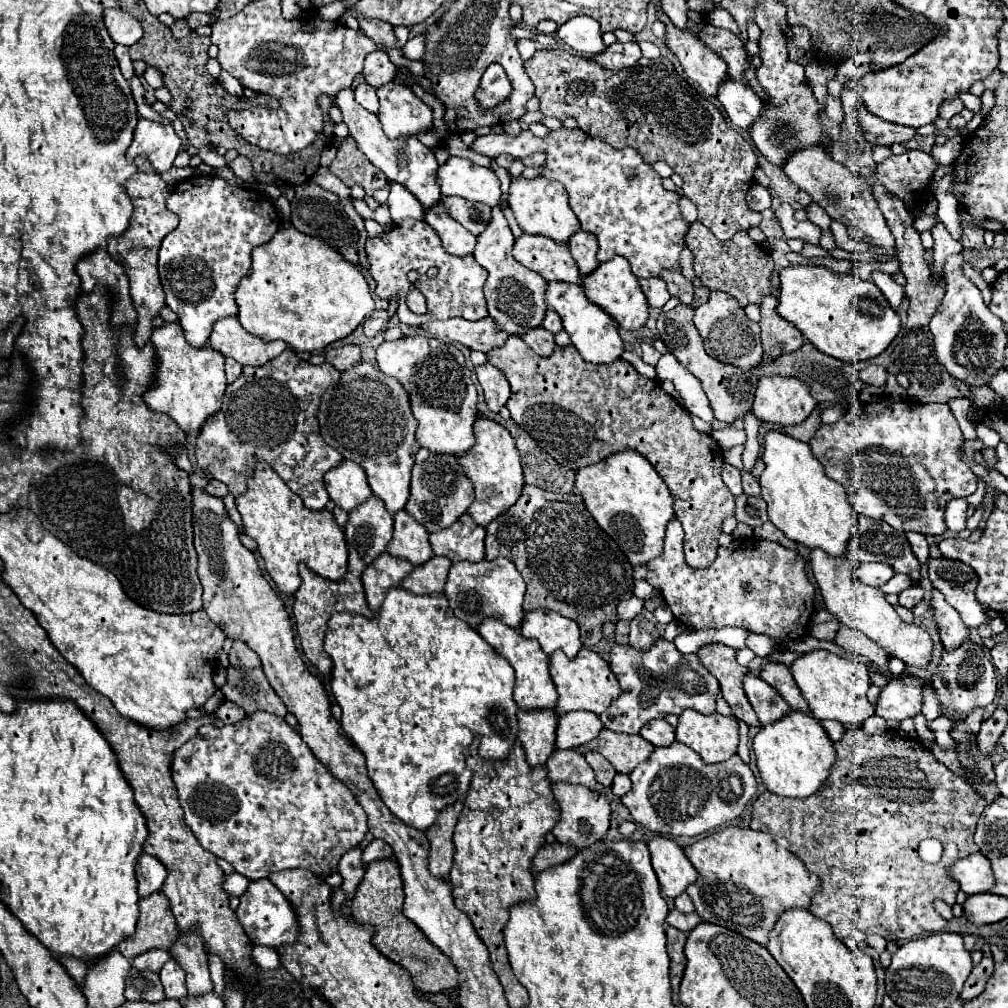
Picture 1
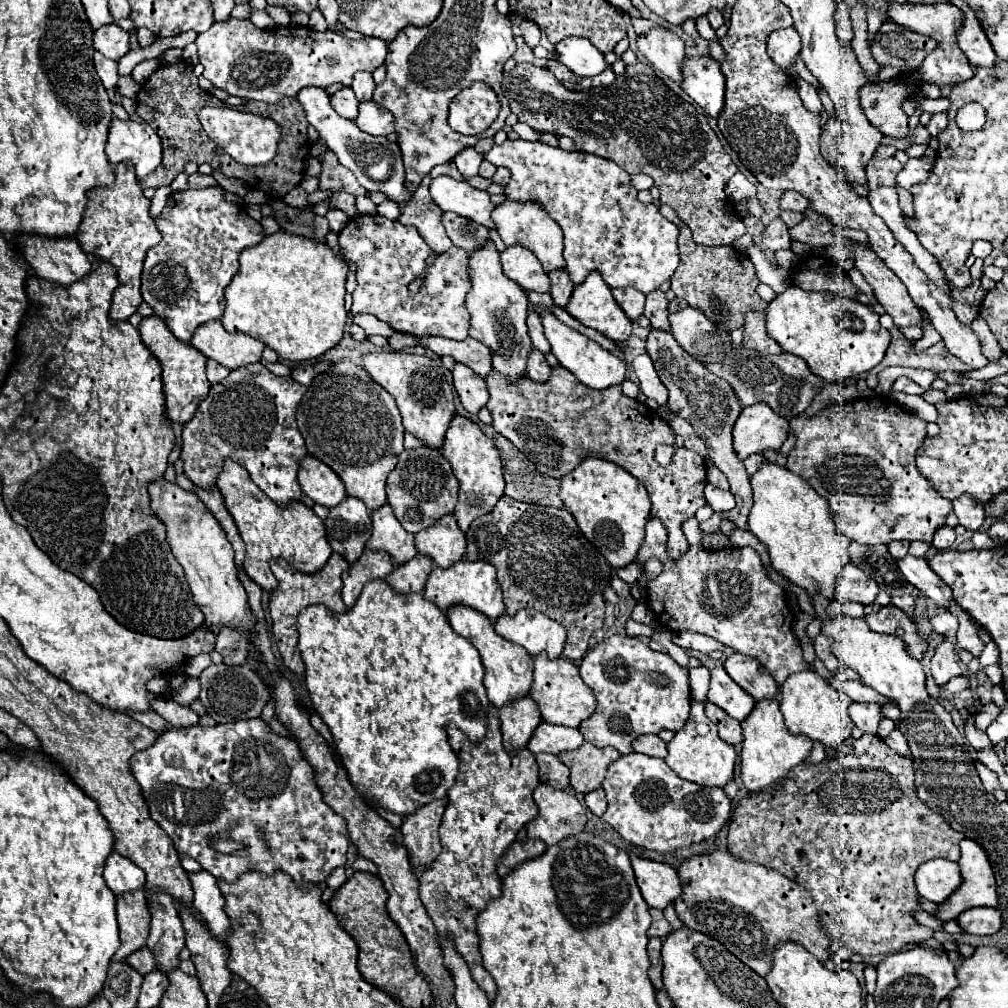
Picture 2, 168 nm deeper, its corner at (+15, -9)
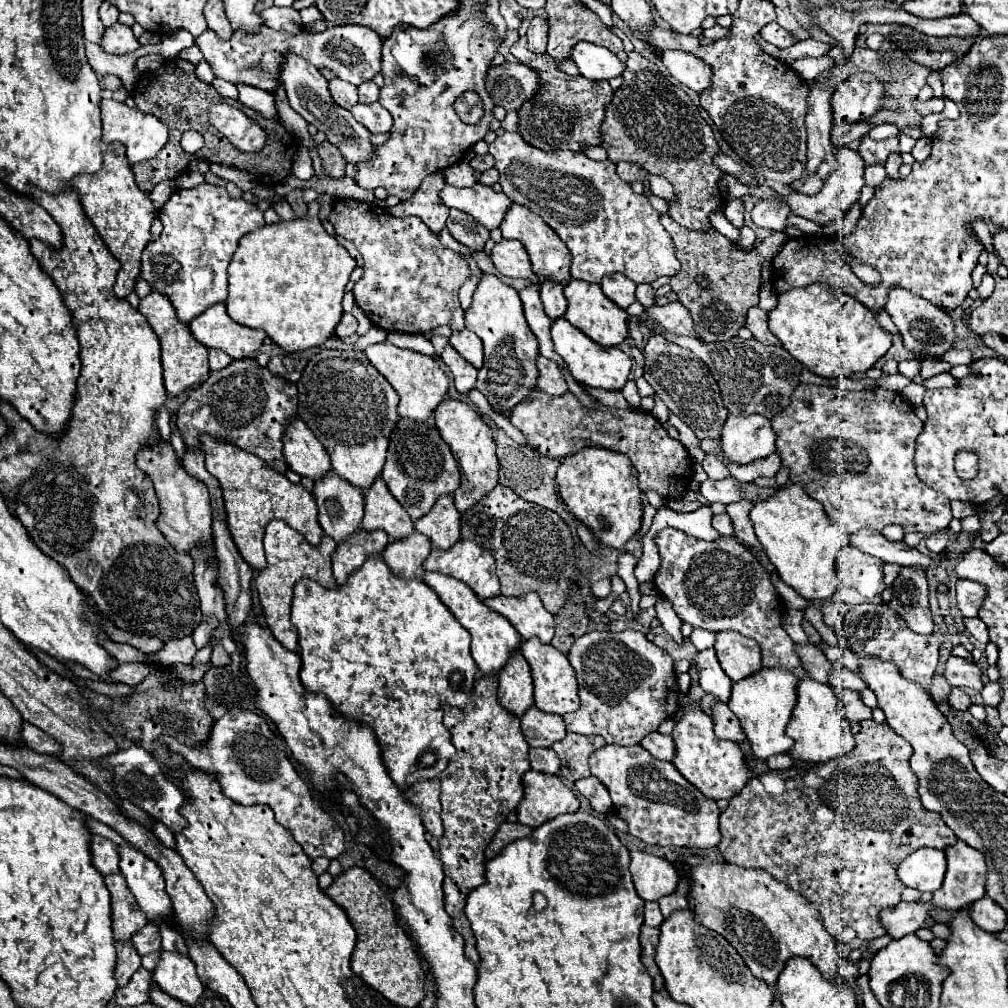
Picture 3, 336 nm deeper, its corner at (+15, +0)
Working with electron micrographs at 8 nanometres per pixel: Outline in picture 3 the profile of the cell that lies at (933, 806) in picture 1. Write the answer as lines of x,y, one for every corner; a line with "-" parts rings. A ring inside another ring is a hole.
867,719
861,723
861,731
855,735
855,741
853,751
837,759
819,765
797,763
787,769
787,789
783,795
769,795
757,777
749,779
719,817
723,835
719,851
723,853
723,859
741,867
765,869
769,875
799,891
815,907
819,907
823,925
831,935
837,929
851,927
837,936
837,941
844,944
854,940
856,933
861,941
885,935
879,913
901,901
905,885
897,877
897,867
907,855
921,847
947,849
959,841
939,813
927,811
921,805
917,777
909,767
913,747
909,747
901,735
897,735
887,723
879,725
873,719

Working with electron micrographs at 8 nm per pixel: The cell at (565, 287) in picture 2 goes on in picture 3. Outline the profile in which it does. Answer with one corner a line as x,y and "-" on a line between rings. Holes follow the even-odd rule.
545,279
541,289
541,301
545,305
545,313
551,317
551,319
557,319
557,317
563,317
565,315
565,309
567,309
567,299
565,299
565,293
563,293
563,285
557,283
557,281
551,281
551,279

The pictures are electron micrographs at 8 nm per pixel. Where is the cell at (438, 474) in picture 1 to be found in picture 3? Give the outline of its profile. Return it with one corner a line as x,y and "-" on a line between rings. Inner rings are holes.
399,419
389,443
387,463
383,467
381,479
387,483
391,495
401,503
409,517
417,521
431,511
441,495
455,493
459,487
459,465
437,429
429,427
427,423

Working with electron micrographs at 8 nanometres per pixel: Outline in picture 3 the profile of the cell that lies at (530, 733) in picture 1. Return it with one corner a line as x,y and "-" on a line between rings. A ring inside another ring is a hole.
521,653
513,655
511,663
499,673
499,705
515,717
523,717
523,713
533,707
533,679
529,665

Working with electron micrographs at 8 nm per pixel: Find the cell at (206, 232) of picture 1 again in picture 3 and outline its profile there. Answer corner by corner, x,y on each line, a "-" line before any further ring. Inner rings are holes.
201,183
199,187
193,189
177,189
169,197
169,201
159,209
159,217
163,221
163,233
159,235
159,239
147,243
141,259
141,277
151,285
153,291
159,291
161,295
169,297
177,311
179,321
189,323
191,319
201,315
207,307
223,303
227,299
229,261
237,249
239,239
265,225
263,213
257,209
257,205
247,203
245,199
229,197
225,187

